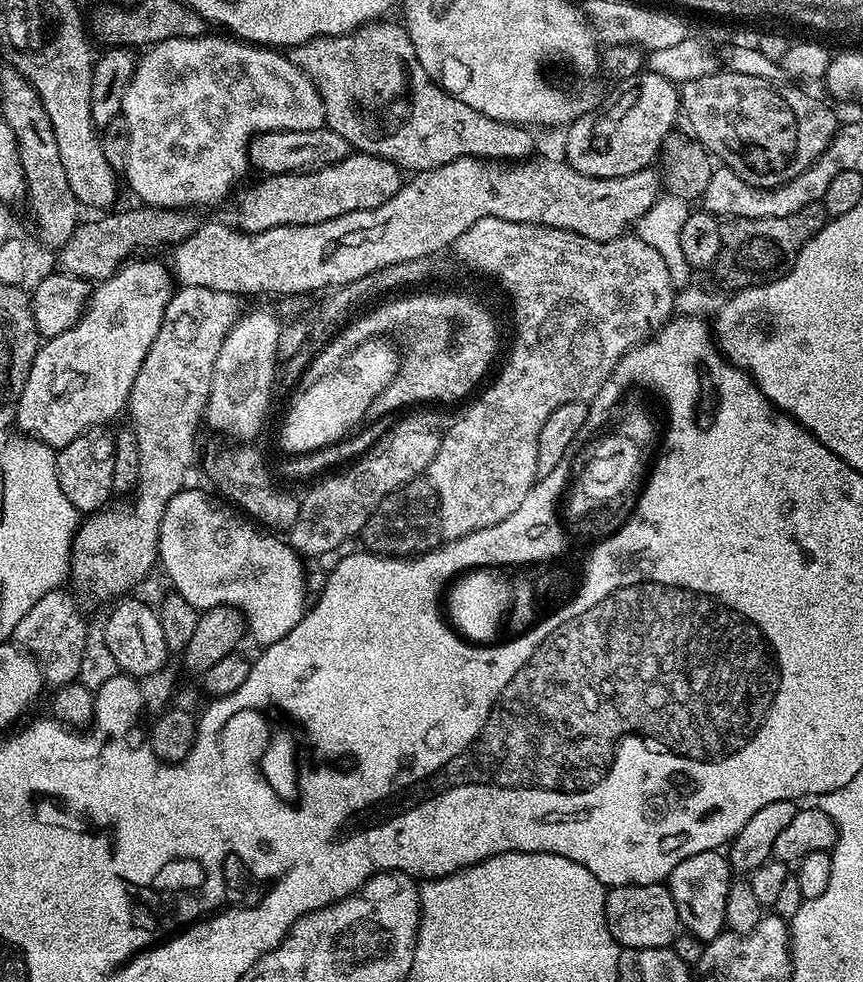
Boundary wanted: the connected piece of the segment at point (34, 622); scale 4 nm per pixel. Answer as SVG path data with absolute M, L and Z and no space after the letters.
M58 587L47 592L34 606L30 606L22 622L14 626L11 634L15 643L36 657L44 675L44 683L48 686L70 684L79 677L90 639L88 624L80 613L79 602L64 591L63 587Z

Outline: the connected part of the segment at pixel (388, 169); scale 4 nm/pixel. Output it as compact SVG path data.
M358 151L324 167L265 175L241 198L238 227L242 232L261 232L278 226L317 224L354 210L377 208L398 194L400 176L401 169L389 160Z

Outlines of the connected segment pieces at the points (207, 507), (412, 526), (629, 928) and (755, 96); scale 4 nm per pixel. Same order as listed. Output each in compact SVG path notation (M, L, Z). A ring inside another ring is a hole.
M185 487L166 506L160 527L159 563L174 592L197 610L212 607L234 607L239 610L247 624L250 636L267 646L286 638L294 626L304 617L308 588L304 585L304 564L301 553L293 550L287 539L265 530L247 515L241 514L231 503L217 498L211 491Z
M417 478L406 482L394 490L370 514L366 526L360 531L359 539L364 540L367 551L382 556L402 556L411 558L431 548L438 548L442 543L440 535L440 503L434 486L427 478Z
M667 883L627 884L607 889L606 926L621 948L670 948L682 932Z
M713 70L707 76L683 81L678 88L682 116L683 119L688 119L688 124L692 127L691 135L706 149L709 156L719 161L723 167L734 170L734 174L738 174L742 182L750 182L750 186L777 188L779 184L790 182L790 178L798 178L802 170L809 168L824 153L838 131L835 114L822 101L807 96L800 89L803 87L779 88L780 86L761 76Z

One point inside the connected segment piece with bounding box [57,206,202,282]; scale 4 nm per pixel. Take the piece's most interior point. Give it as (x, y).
(95, 251)

